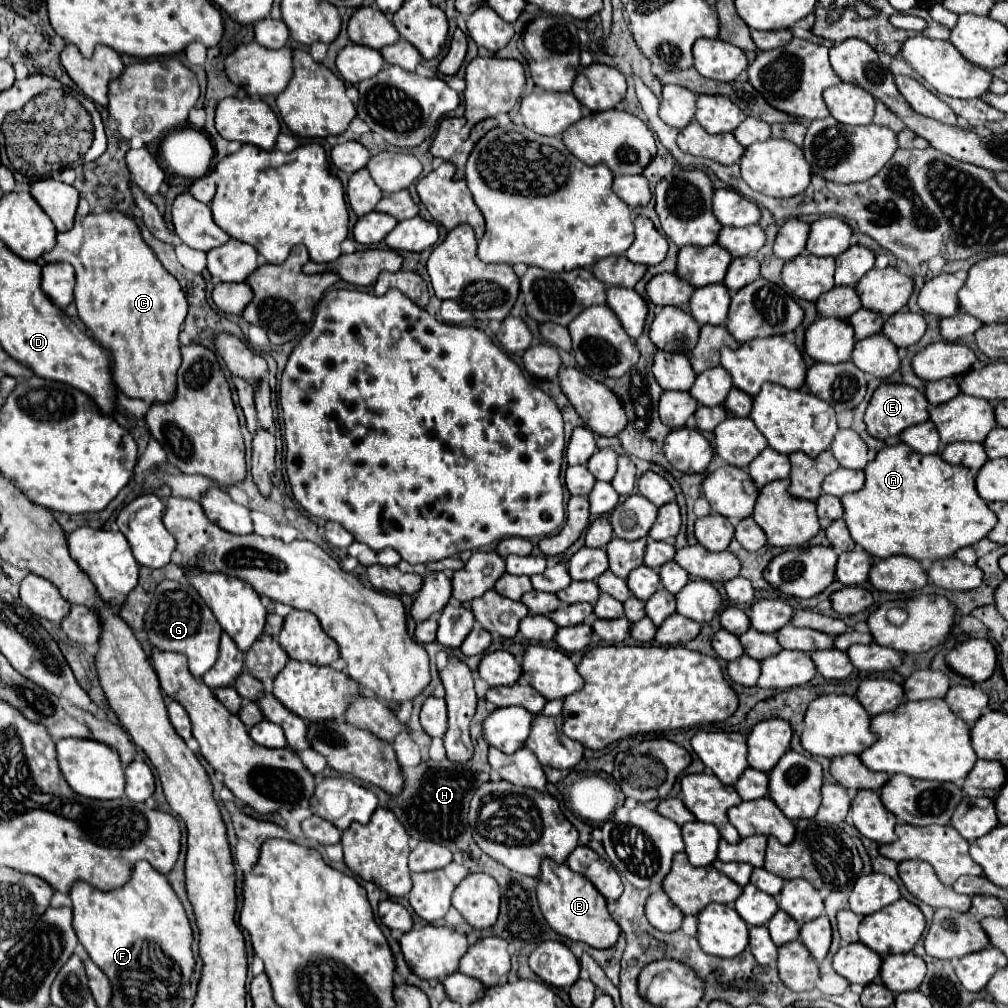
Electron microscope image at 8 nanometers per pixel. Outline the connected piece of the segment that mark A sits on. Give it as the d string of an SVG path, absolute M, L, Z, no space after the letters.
M904 443L884 447L876 459L866 465L866 483L860 491L844 495L844 521L856 545L878 559L892 555L906 555L916 561L938 561L952 557L958 549L968 547L984 539L996 525L996 515L988 509L986 501L980 499L972 473L962 465L950 465L940 455L916 455Z

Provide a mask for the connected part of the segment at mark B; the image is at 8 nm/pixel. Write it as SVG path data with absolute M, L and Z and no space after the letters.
M550 859L542 861L536 893L544 919L558 935L568 937L572 941L584 941L594 949L610 949L618 941L620 927L612 919L606 907L606 899L598 893L598 889L594 889L592 883L586 883L586 877L570 871L564 863L558 865Z

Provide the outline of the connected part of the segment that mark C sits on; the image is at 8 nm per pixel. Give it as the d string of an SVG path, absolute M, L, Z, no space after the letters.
M102 211L86 217L76 215L74 227L66 233L56 235L56 245L50 253L44 253L46 263L66 261L76 271L74 303L78 307L80 321L90 329L92 337L110 353L110 367L116 387L132 399L142 399L148 405L168 403L176 395L176 371L180 367L180 345L178 333L186 319L188 303L176 281L150 247L140 237L140 229L124 213Z

